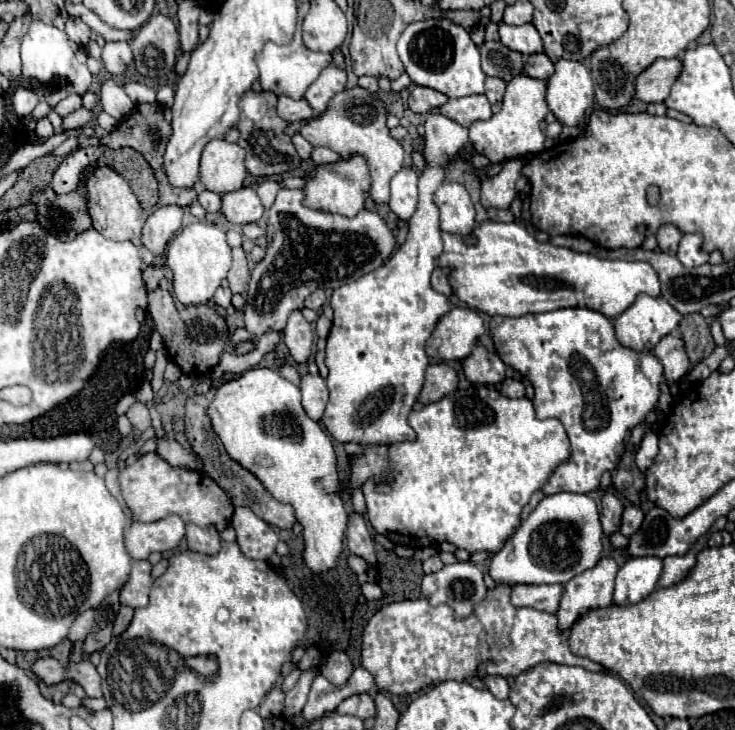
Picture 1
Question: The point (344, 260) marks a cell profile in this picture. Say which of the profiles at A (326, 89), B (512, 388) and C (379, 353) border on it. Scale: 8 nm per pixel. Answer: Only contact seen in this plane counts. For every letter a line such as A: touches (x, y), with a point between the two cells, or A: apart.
A: apart
B: apart
C: touches (368, 272)

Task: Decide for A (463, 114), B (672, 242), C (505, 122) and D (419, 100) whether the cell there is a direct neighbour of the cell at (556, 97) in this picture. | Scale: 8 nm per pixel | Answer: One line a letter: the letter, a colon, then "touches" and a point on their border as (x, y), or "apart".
A: apart
B: apart
C: touches (545, 97)
D: apart

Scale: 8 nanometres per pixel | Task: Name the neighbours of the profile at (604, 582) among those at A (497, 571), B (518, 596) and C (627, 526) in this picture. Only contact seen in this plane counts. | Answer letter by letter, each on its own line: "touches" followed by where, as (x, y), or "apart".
A: touches (586, 570)
B: touches (560, 599)
C: apart

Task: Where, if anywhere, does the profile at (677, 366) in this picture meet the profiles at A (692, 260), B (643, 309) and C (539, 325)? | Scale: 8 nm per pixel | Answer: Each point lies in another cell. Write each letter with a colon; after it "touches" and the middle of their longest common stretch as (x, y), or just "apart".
A: apart
B: touches (662, 338)
C: touches (660, 363)

